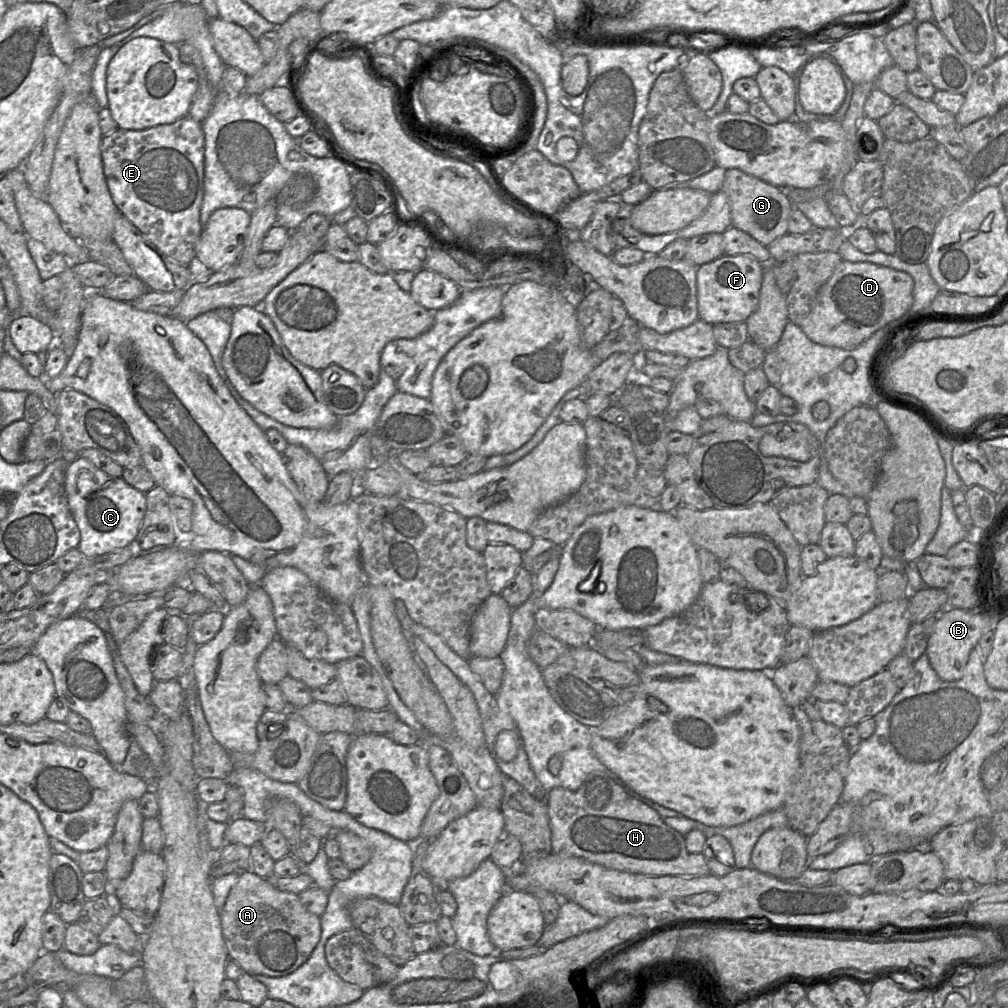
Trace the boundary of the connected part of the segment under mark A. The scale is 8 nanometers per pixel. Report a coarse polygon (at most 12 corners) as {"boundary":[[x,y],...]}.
{"boundary":[[251,870],[220,911],[229,959],[251,976],[304,964],[321,917]]}

